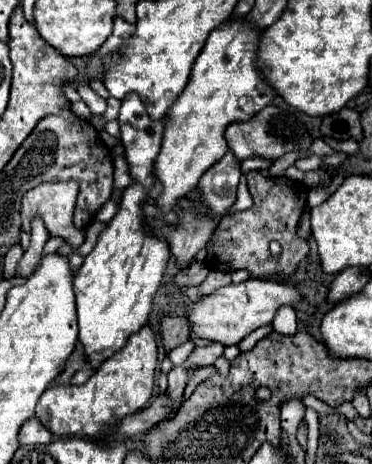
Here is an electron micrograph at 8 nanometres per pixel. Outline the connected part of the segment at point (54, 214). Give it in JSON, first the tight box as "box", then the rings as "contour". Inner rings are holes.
{"box":[20,181,84,249],"contour":[[[70,181],[70,183],[40,183],[34,189],[26,191],[26,197],[22,199],[22,209],[20,209],[20,217],[22,217],[20,245],[24,249],[28,247],[28,241],[30,241],[30,221],[32,221],[34,215],[40,215],[44,219],[46,229],[50,231],[50,235],[64,237],[68,241],[68,245],[78,247],[84,241],[84,231],[78,231],[72,225],[72,213],[74,213],[76,195],[78,195],[78,185],[74,181]]]}

